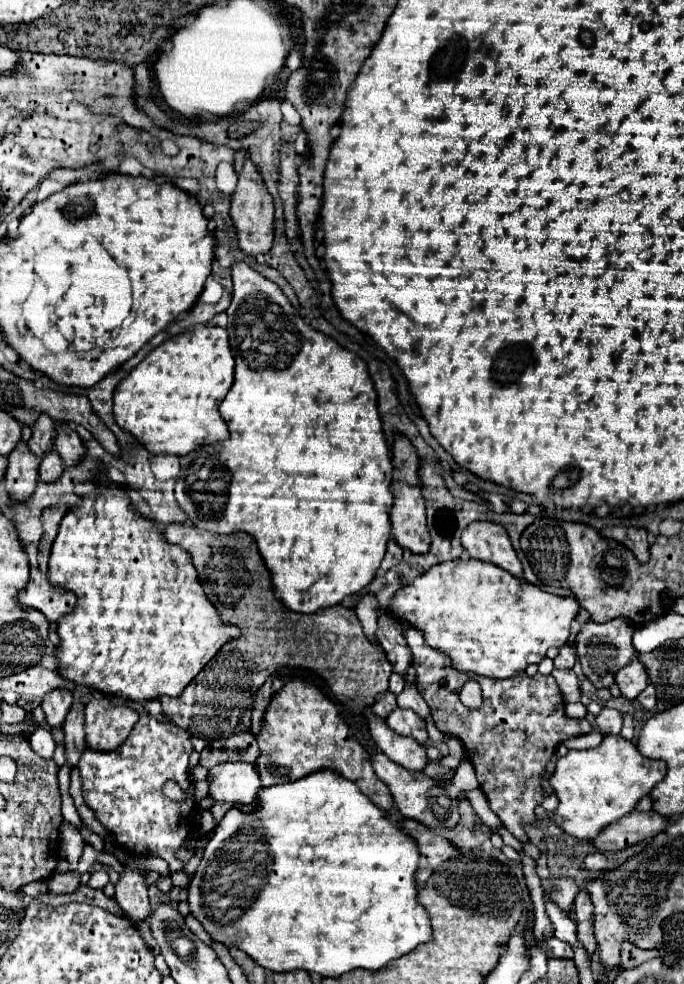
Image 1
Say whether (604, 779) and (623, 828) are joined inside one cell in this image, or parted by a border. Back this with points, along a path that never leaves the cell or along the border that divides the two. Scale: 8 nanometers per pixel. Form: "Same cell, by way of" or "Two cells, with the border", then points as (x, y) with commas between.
Two cells, with the border (596, 835), (599, 835), (600, 831), (603, 831), (604, 827), (607, 827), (610, 823), (615, 823), (624, 815), (628, 815), (628, 813), (635, 810)

